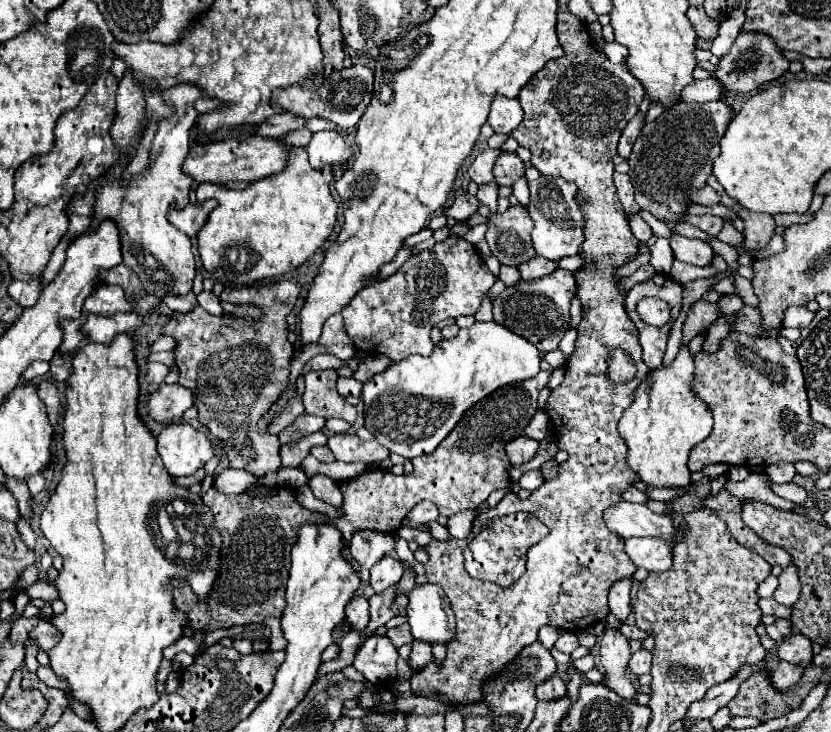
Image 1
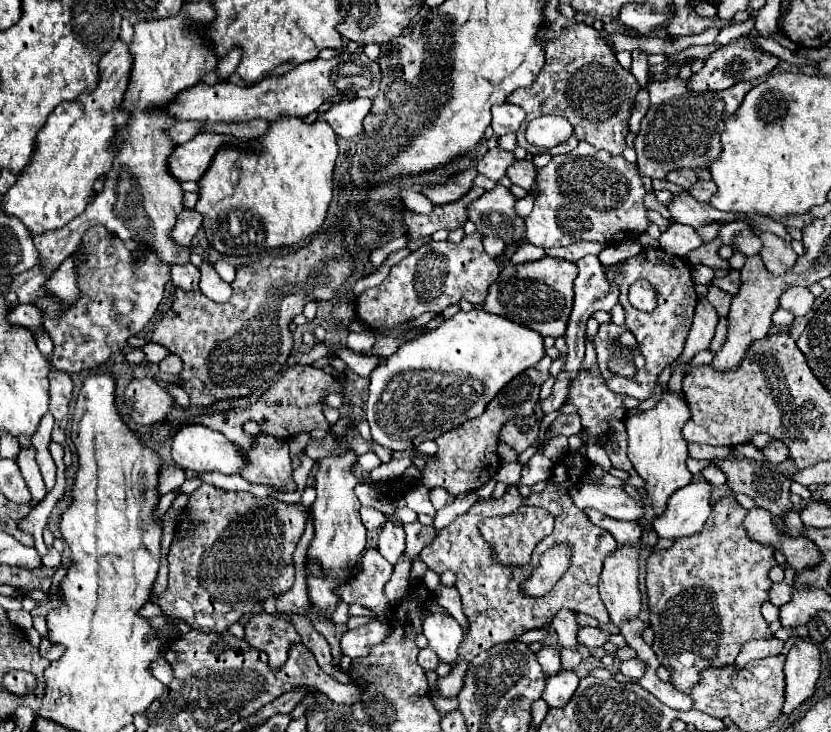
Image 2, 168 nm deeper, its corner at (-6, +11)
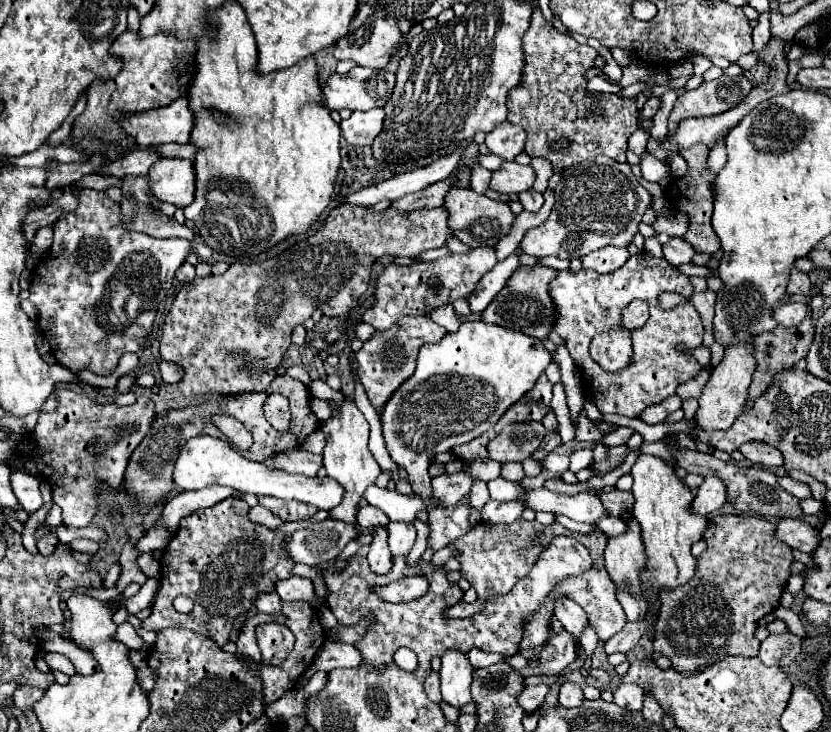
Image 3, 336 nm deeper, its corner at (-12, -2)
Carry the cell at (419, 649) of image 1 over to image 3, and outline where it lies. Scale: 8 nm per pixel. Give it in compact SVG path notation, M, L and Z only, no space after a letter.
M430 673L426 683L424 683L424 689L426 689L426 695L430 701L434 703L440 703L440 677L438 673Z

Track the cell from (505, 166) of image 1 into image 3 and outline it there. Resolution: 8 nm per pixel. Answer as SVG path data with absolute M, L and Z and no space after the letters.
M532 189L520 193L518 197L520 197L520 203L522 203L524 211L532 211L532 213L536 213L536 211L542 207L542 203L544 203L542 193L536 193L536 191L532 191Z

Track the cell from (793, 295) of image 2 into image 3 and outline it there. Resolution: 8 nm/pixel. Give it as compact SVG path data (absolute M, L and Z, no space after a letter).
M784 303L784 305L776 307L774 319L784 327L796 327L804 321L806 309L808 309L806 303Z

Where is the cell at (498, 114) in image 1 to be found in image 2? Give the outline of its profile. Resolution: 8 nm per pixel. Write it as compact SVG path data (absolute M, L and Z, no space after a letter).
M500 104L492 108L492 130L496 136L504 136L508 132L516 132L526 118L526 112L522 106L516 104Z

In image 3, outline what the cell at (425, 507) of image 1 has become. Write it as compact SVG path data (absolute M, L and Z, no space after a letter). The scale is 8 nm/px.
M464 471L454 473L454 475L440 475L431 480L434 495L446 505L452 507L456 505L466 493L470 493L472 487L472 477L468 477Z

